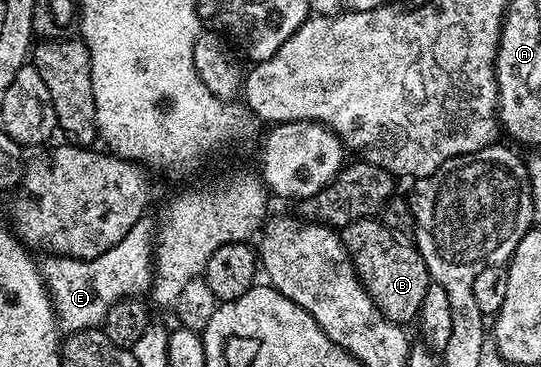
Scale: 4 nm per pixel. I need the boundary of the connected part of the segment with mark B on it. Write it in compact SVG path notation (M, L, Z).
M372 216L357 218L343 227L343 249L372 303L392 322L415 323L422 308L422 299L426 297L426 288L430 285L428 269L415 241L405 240L383 221L376 219L375 222L374 219Z

